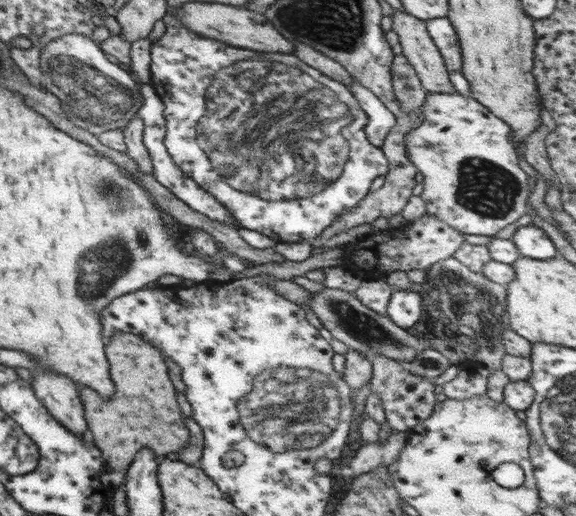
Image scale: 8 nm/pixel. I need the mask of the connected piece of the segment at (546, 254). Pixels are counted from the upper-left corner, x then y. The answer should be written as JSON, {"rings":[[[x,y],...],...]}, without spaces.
{"rings":[[[534,225],[518,228],[512,235],[522,256],[536,260],[550,260],[559,256],[556,247],[546,233]]]}

